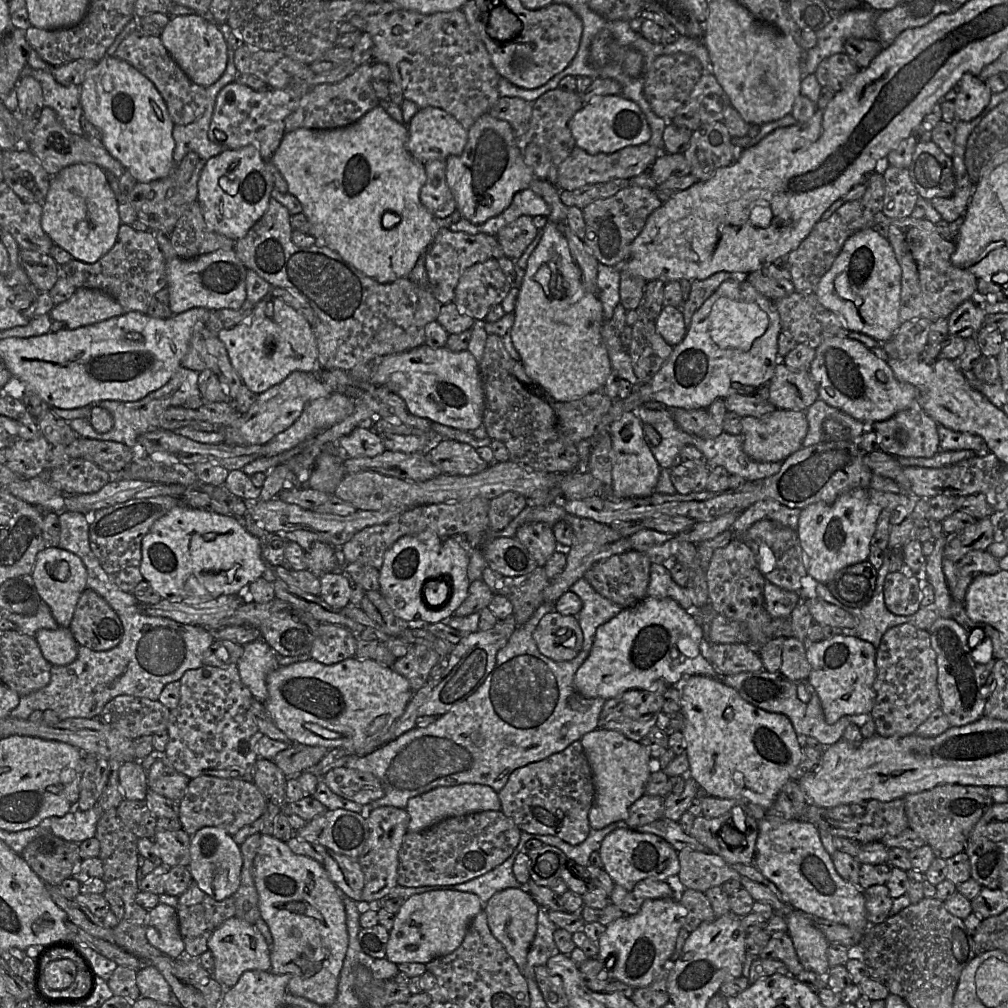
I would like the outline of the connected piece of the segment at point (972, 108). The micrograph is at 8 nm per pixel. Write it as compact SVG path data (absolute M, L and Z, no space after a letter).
M963 74L954 100L956 121L968 122L978 117L989 104L991 95L987 83L978 76Z

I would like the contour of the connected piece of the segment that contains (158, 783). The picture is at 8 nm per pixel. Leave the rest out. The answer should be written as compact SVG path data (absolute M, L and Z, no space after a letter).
M165 756L157 759L147 771L148 788L178 803L184 797L190 780L178 772Z

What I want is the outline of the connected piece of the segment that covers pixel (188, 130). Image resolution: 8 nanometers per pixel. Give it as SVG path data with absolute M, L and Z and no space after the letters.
M228 45L228 60L225 72L217 82L206 88L206 108L203 115L188 125L174 125L172 131L175 141L173 159L176 165L191 151L196 152L200 159L207 161L227 150L227 147L210 140L208 130L218 93L227 84L235 82L238 76L234 64L234 53L235 50Z

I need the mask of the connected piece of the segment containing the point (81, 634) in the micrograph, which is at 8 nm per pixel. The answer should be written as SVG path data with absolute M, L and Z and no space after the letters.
M93 589L81 595L70 630L79 645L94 651L107 651L122 640L124 628L115 610Z

